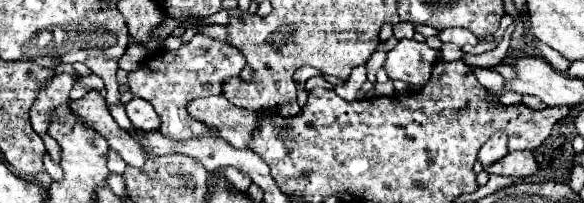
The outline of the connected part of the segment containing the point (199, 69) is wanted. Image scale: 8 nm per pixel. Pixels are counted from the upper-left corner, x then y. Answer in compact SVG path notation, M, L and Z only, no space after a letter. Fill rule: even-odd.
M194 36L178 50L164 50L158 60L128 74L128 88L134 96L150 102L162 120L160 132L174 140L188 140L196 136L216 136L214 130L192 120L186 112L186 104L198 96L212 96L222 92L222 84L230 76L238 76L244 68L244 56L228 42L212 40L208 36Z

